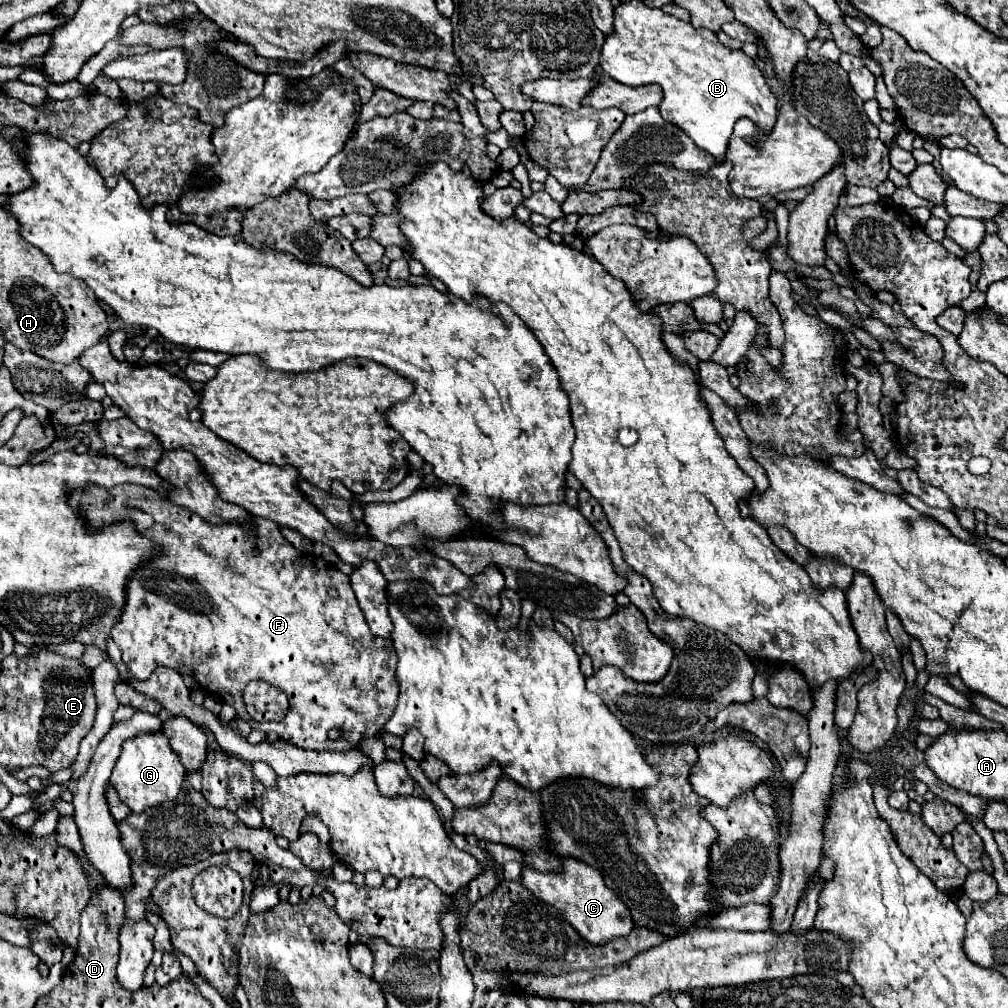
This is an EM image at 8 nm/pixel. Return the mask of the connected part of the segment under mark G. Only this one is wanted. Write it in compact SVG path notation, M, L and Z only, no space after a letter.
M164 732L136 736L136 740L126 740L122 744L122 754L116 760L110 784L116 788L120 802L124 802L132 812L144 812L146 808L158 806L166 800L174 800L180 792L184 780L184 766L176 752L172 752Z

